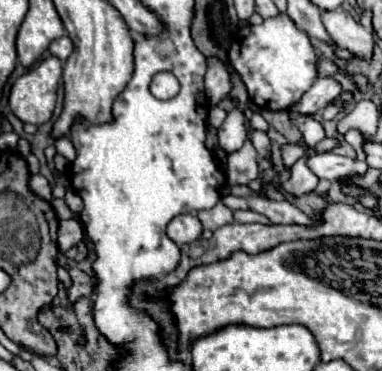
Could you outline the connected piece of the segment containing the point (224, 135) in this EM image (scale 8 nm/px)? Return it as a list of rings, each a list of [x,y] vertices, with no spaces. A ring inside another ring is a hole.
[[[234,108],[228,112],[224,124],[218,130],[218,140],[226,152],[236,152],[244,146],[248,136],[246,136],[246,122],[242,110]]]

